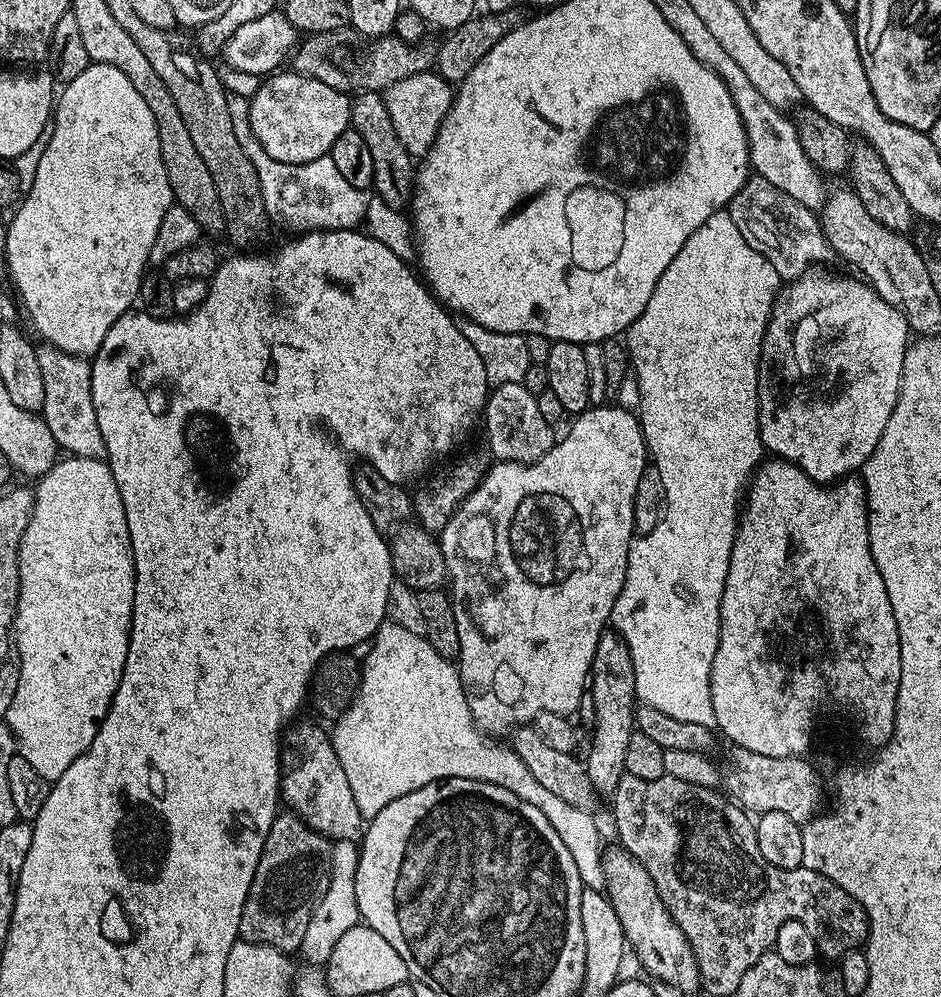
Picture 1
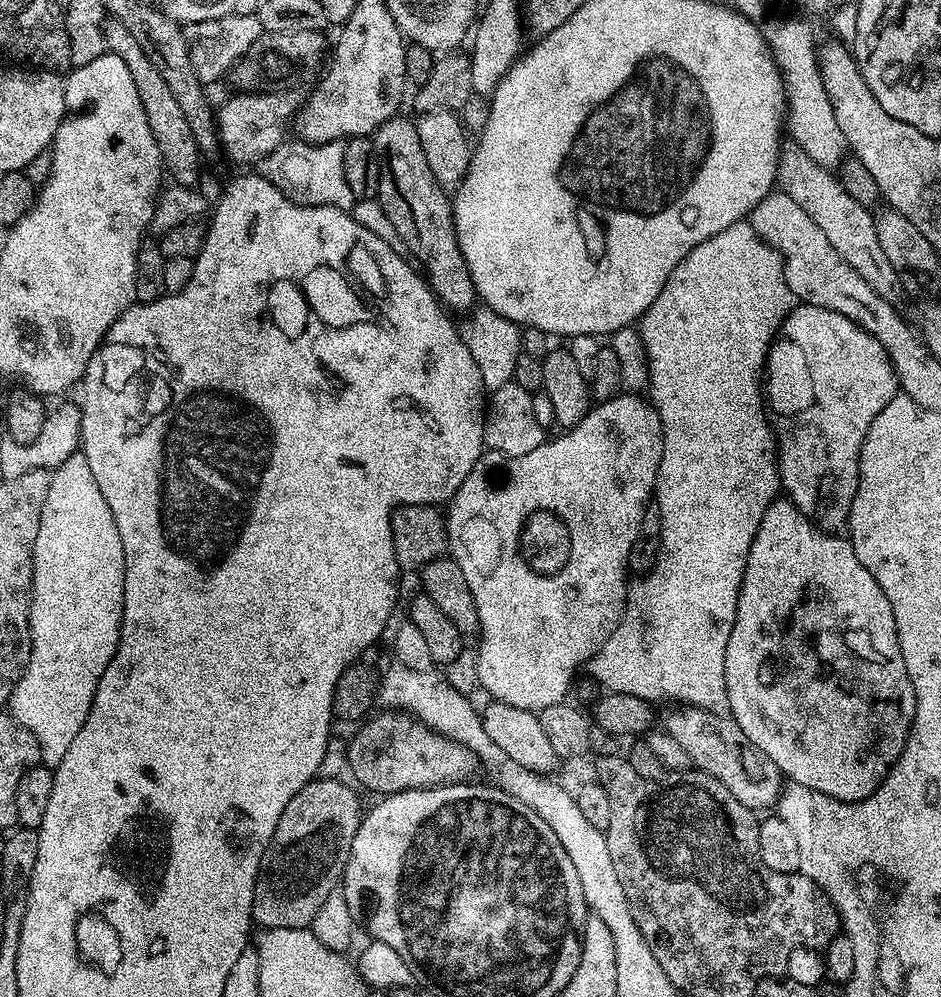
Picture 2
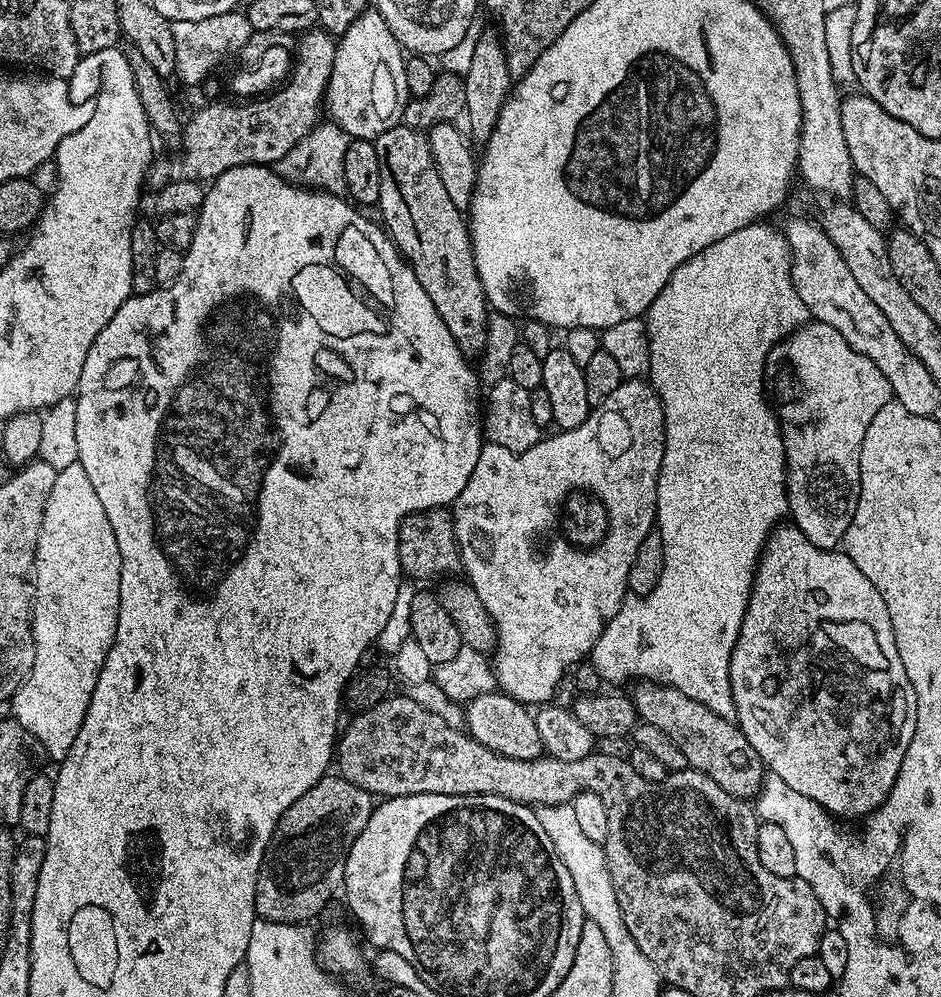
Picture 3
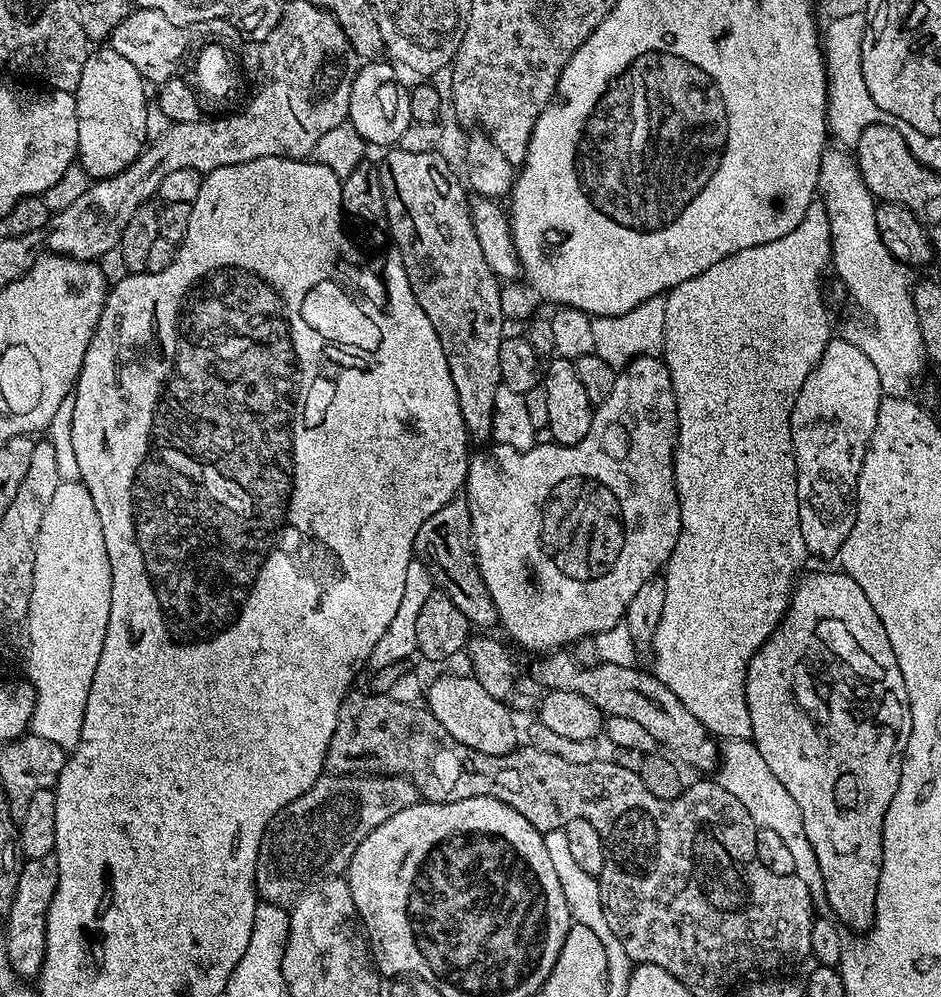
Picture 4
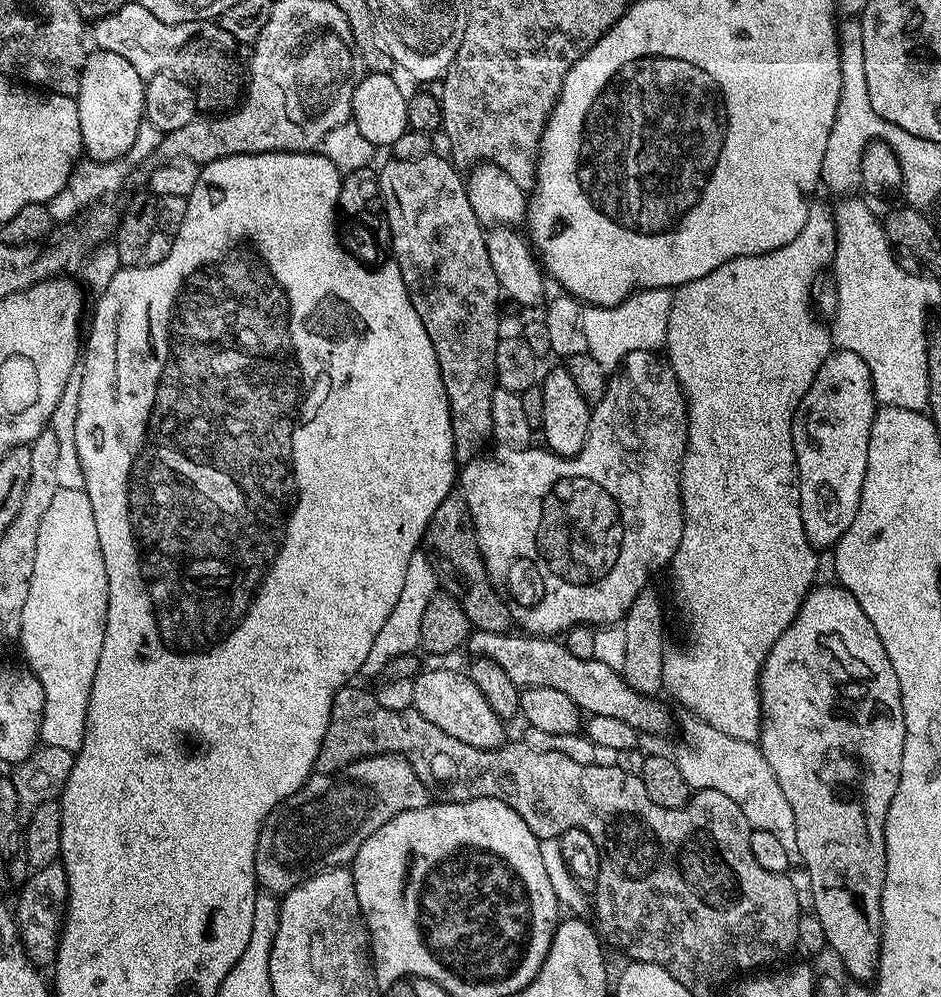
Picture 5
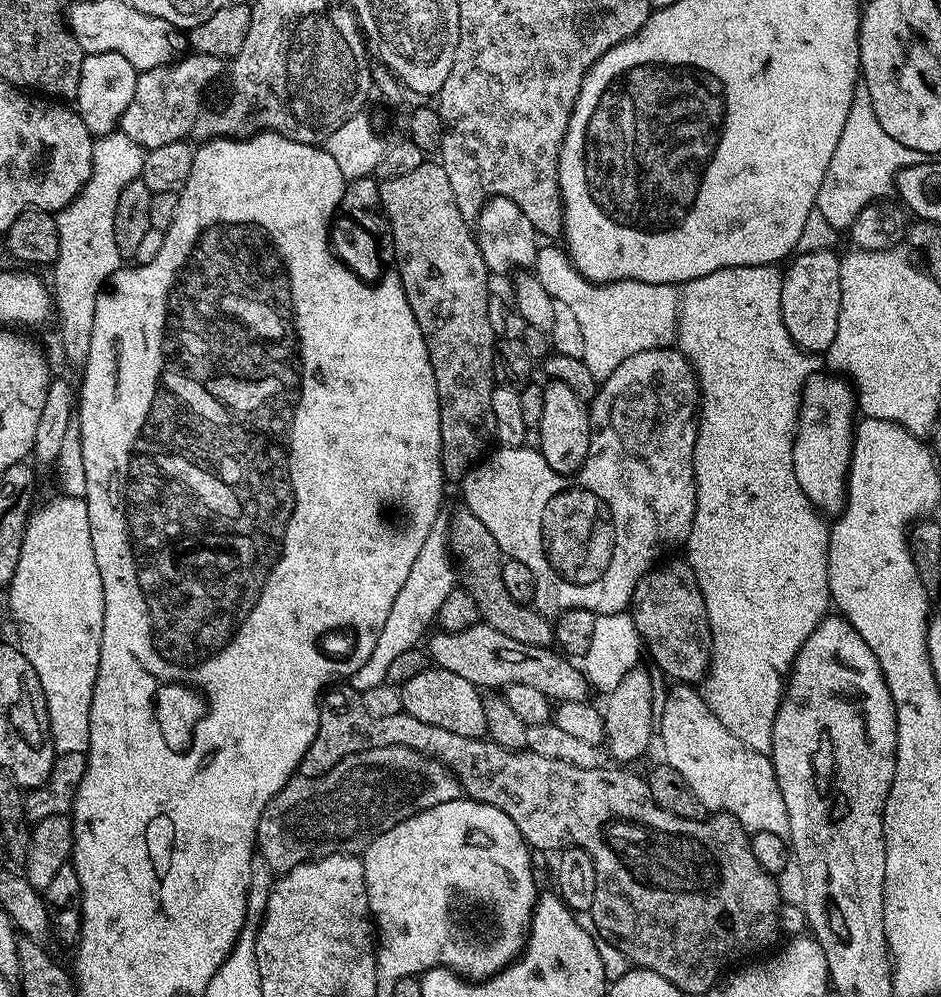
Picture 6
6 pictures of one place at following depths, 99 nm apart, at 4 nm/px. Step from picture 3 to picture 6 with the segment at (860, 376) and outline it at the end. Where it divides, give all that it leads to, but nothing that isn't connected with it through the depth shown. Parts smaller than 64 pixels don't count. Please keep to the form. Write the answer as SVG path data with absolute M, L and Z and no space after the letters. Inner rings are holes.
M817 370L813 373L801 391L796 437L792 447L792 465L798 478L798 486L802 486L802 494L806 494L806 498L821 513L836 514L843 509L846 499L858 405L856 393L847 379L823 371Z

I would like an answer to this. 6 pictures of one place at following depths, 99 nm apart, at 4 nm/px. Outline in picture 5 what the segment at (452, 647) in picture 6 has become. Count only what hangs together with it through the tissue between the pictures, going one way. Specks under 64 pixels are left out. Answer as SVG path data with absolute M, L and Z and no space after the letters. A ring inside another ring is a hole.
M476 630L469 636L466 648L476 655L474 657L492 661L501 667L517 686L550 686L550 690L562 690L562 694L566 694L566 698L574 701L581 713L588 716L622 718L622 722L626 722L640 734L660 732L667 726L668 712L659 704L659 699L636 692L625 683L617 669L598 660L574 658L574 654L570 654L570 650L566 650L556 638L531 634L514 635Z

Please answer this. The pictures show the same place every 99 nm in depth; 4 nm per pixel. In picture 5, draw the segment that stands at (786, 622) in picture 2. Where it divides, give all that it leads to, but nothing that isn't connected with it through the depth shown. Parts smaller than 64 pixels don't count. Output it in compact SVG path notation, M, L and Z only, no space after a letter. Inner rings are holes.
M813 587L808 597L802 602L794 622L774 642L770 654L760 671L760 752L770 762L774 774L778 778L778 786L782 786L782 794L786 794L786 802L790 802L796 827L796 852L804 859L804 868L808 871L808 884L812 887L811 911L822 922L824 938L829 949L836 951L844 968L853 976L853 981L871 981L880 967L880 933L882 925L880 913L884 898L884 879L886 878L886 814L890 810L890 798L894 798L894 790L898 790L898 778L902 766L903 736L906 734L904 711L900 701L900 679L894 674L894 666L890 666L890 658L886 658L884 642L878 638L870 618L862 610L859 600L846 589Z

